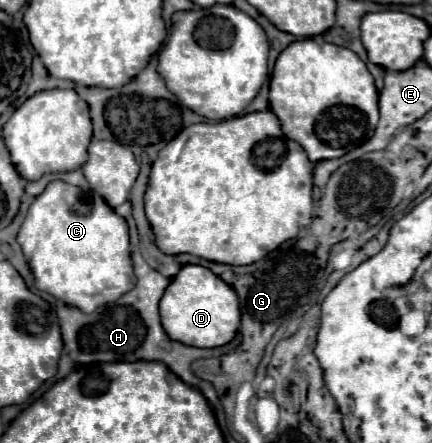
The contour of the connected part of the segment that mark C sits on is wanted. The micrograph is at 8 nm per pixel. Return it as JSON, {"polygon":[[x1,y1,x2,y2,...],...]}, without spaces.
{"polygon":[[53,180,31,204,17,242,35,276,35,288,81,312,89,314,135,288,127,222,97,192]]}

